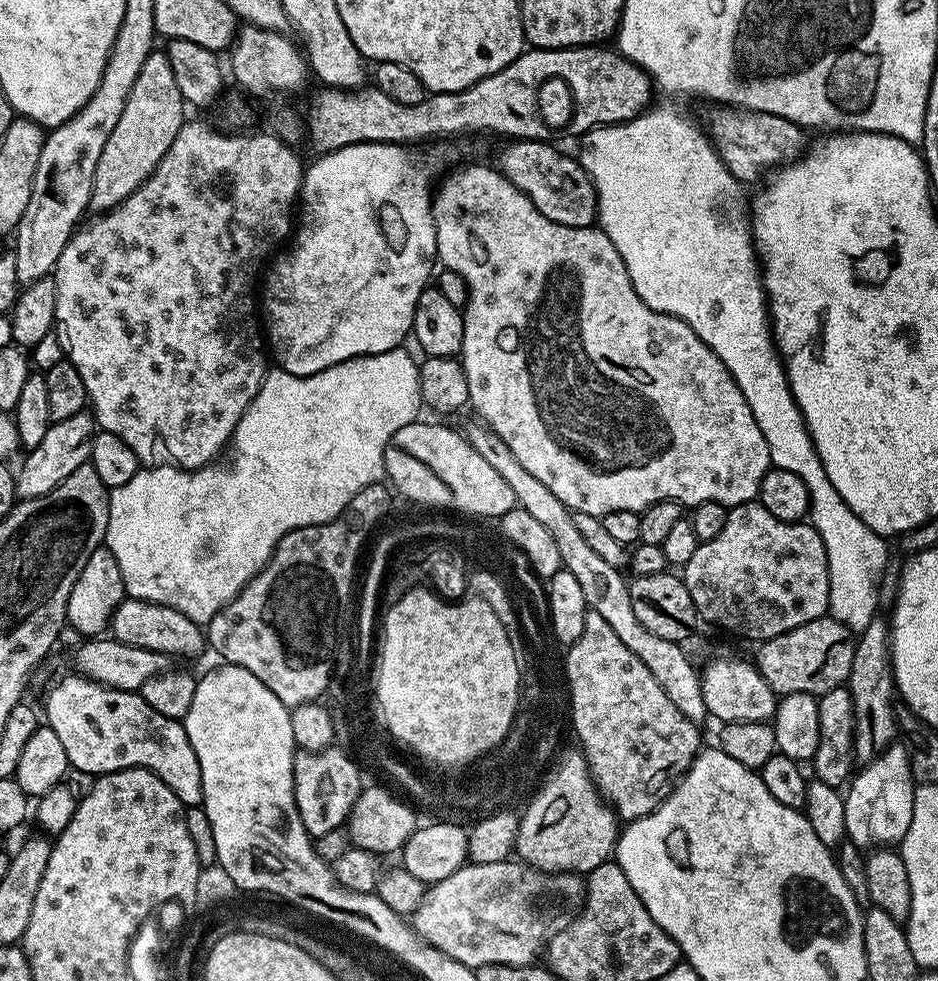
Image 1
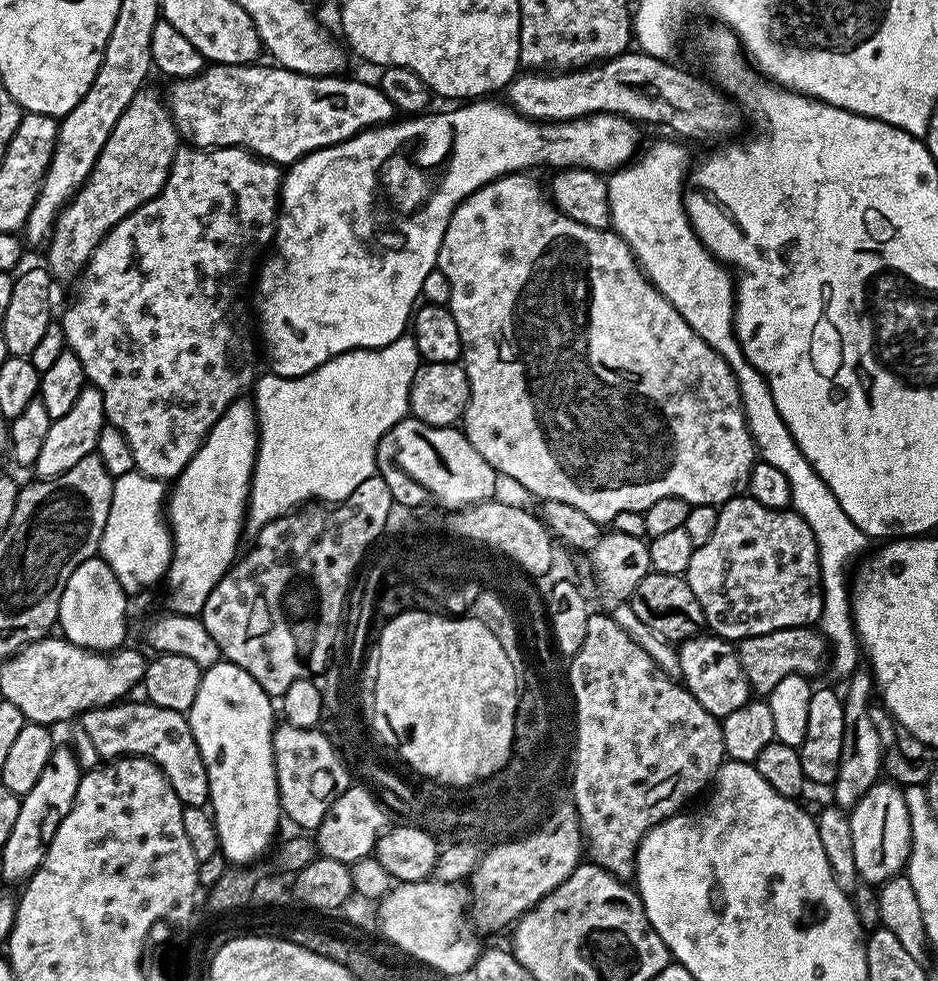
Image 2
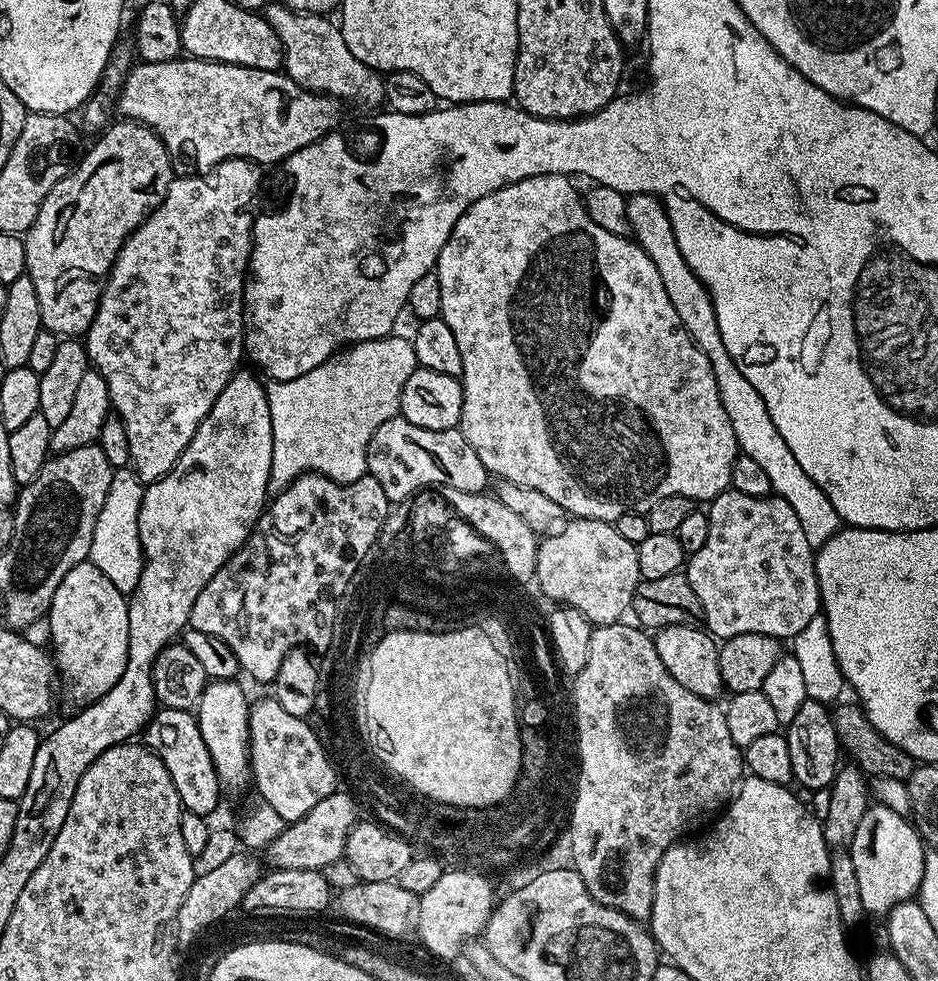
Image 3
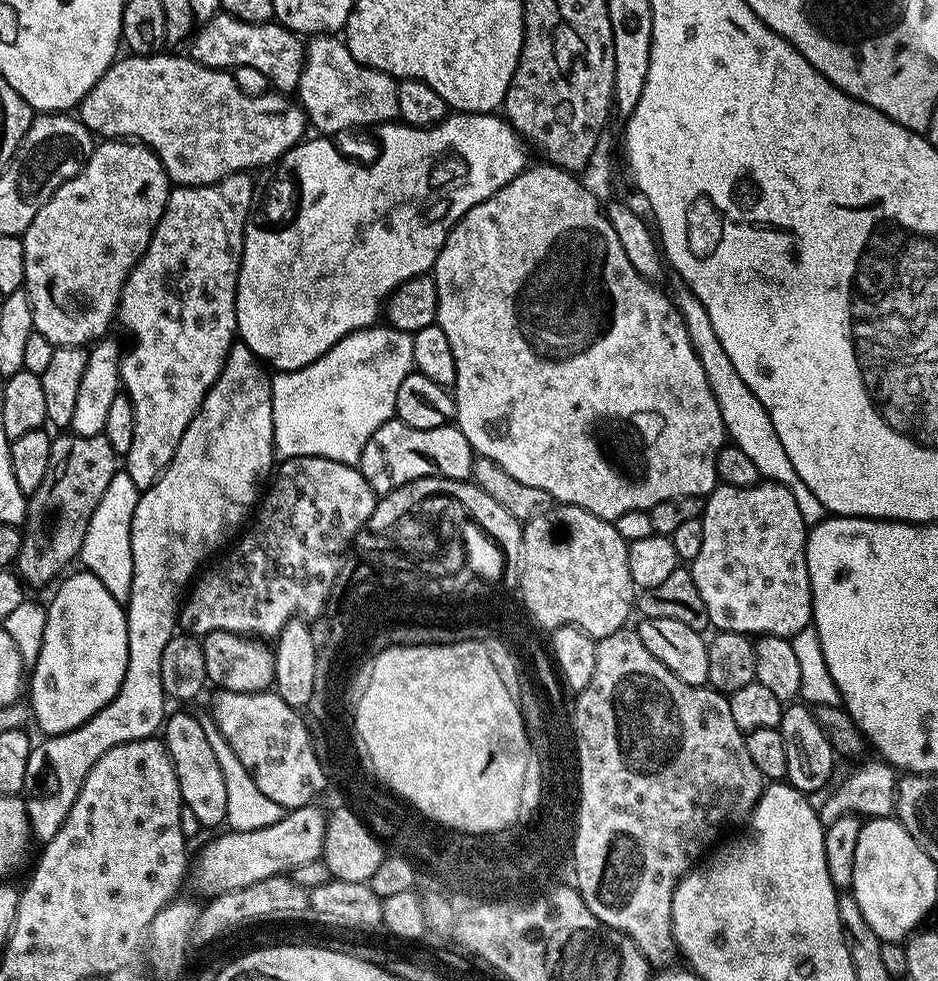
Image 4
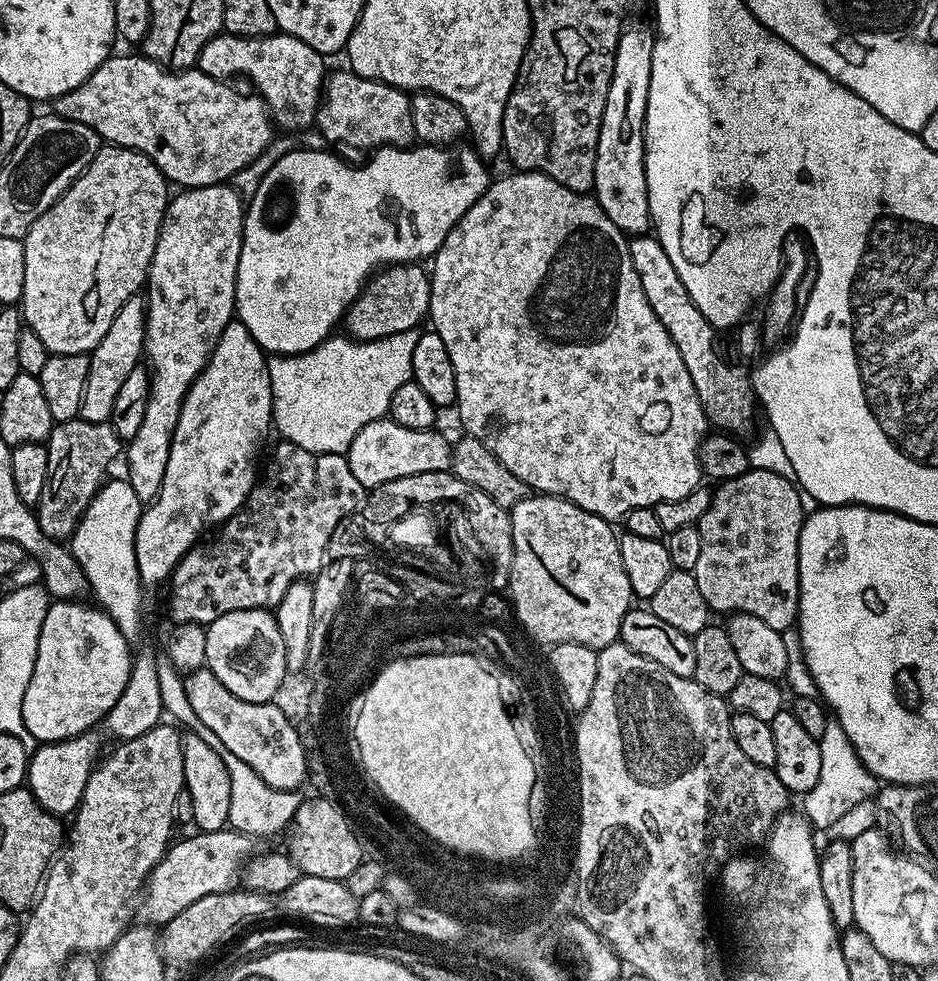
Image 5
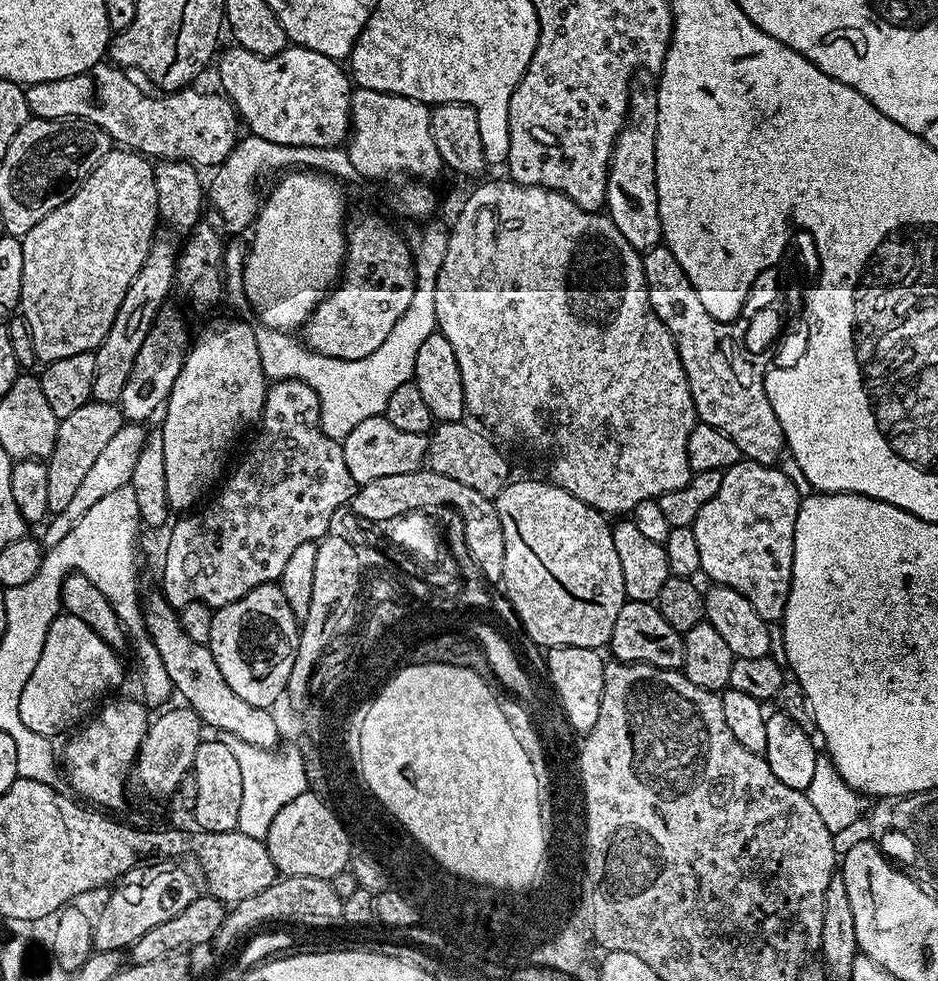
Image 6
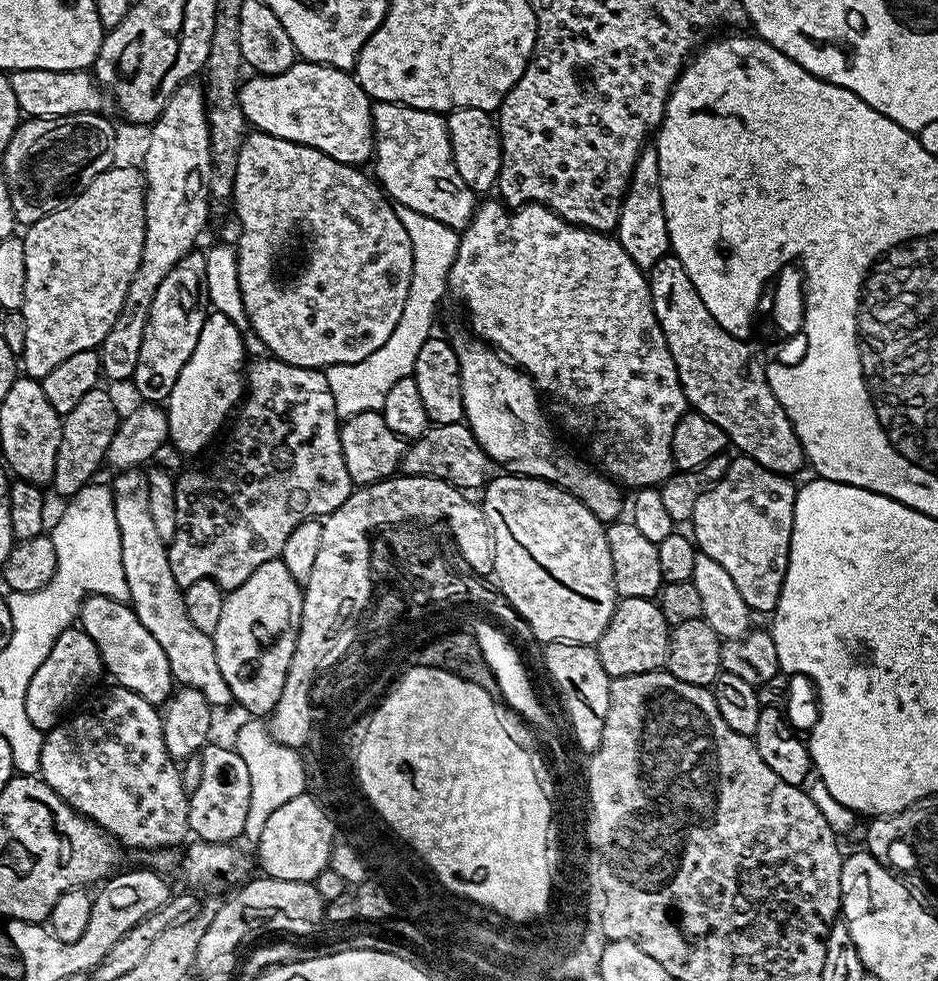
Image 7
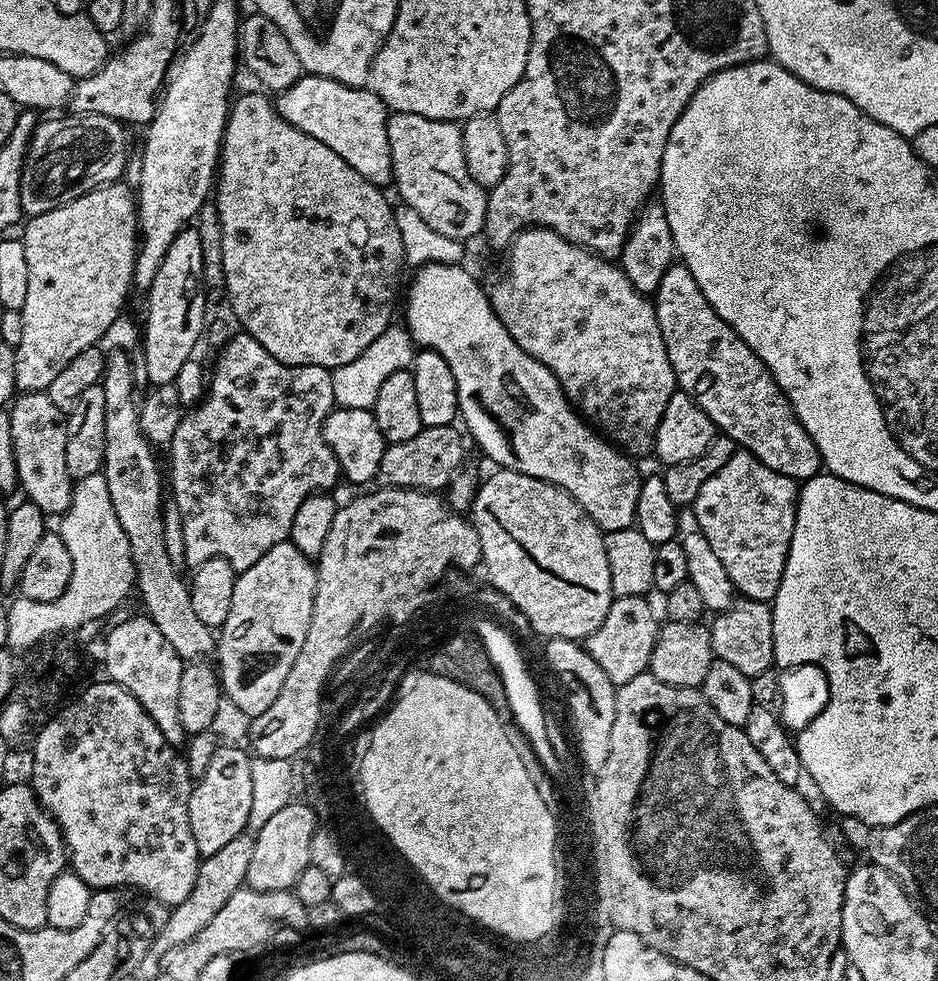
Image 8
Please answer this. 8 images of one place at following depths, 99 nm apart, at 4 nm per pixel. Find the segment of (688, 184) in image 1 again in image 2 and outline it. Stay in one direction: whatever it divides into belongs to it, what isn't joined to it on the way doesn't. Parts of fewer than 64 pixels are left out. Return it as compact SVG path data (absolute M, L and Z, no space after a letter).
M660 140L648 149L645 147L644 157L642 152L639 158L633 159L607 177L611 227L617 236L628 243L629 250L636 256L644 275L652 281L652 285L673 304L678 314L682 314L684 321L728 363L736 376L744 403L744 417L752 441L756 443L759 459L786 474L786 482L790 482L791 511L797 512L814 534L820 559L820 586L824 594L818 631L824 635L830 649L826 672L834 679L844 682L862 664L860 639L856 637L856 627L852 621L850 569L853 567L852 560L861 559L859 556L863 554L864 547L870 544L870 538L861 528L854 526L854 522L850 522L846 510L838 506L838 498L830 494L830 486L826 486L826 482L818 478L814 466L806 462L786 422L782 422L778 406L774 406L774 398L764 381L764 375L748 364L740 343L736 341L734 276L716 257L711 256L704 243L696 236L692 223L688 221L684 209L684 193L690 163L688 164L688 156L684 153L685 145L672 140Z

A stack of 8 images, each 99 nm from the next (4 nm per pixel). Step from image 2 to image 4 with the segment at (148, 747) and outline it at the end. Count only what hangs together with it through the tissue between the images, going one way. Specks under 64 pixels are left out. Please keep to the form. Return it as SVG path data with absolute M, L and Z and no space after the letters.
M176 712L167 717L162 725L162 739L168 748L172 763L176 765L176 777L180 787L180 799L183 807L194 813L201 829L216 830L227 818L226 785L222 778L222 769L210 750L201 721L188 712Z

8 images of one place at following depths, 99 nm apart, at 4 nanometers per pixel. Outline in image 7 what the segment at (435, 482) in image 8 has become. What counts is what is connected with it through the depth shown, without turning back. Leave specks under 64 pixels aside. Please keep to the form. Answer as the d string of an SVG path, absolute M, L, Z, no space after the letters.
M467 423L459 424L432 424L417 440L411 441L404 449L404 456L400 459L399 471L405 476L429 476L450 482L455 488L472 490L468 488L483 489L490 479L490 461L484 452L484 448L474 438L474 434L468 428Z

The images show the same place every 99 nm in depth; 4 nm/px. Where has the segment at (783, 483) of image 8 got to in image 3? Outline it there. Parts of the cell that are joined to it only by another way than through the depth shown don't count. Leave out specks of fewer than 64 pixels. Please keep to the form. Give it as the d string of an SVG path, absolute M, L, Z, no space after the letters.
M729 490L713 498L706 511L710 538L706 538L702 550L691 553L686 575L690 586L694 586L694 594L698 594L698 602L702 602L707 631L725 641L738 634L791 638L806 630L808 623L822 612L820 587L813 546L806 542L802 522L798 522L798 514L794 514L790 502L775 494L751 496Z

